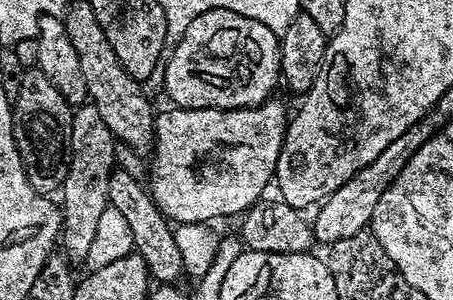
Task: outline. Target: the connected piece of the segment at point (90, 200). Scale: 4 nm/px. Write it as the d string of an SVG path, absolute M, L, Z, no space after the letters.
M89 103L79 105L72 112L72 135L70 136L70 162L68 175L60 190L62 211L62 232L60 247L67 261L72 265L85 264L93 237L96 236L96 223L106 210L108 199L108 179L116 167L114 146L116 142L108 123L104 123L100 111Z

